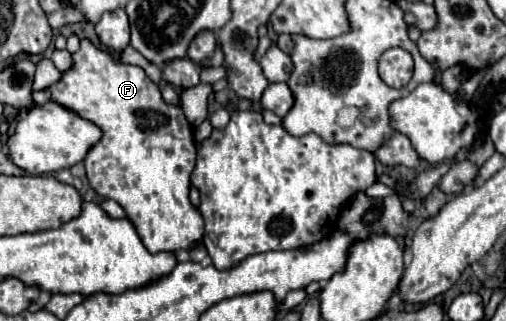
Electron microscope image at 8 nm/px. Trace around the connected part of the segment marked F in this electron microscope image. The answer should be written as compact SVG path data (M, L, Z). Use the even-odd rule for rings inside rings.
M81 39L81 47L79 47L71 57L73 57L73 65L71 65L67 71L61 73L61 79L59 79L57 83L53 83L53 85L49 87L49 91L51 91L51 101L59 103L61 107L67 107L67 109L75 111L79 117L95 123L95 125L103 131L101 139L87 151L85 161L83 161L83 163L85 163L85 171L87 171L89 185L93 187L93 191L95 191L97 195L101 195L101 197L105 197L105 199L113 199L113 201L117 201L117 203L125 209L127 219L131 219L131 223L135 223L135 229L139 231L139 237L141 237L143 245L145 245L151 253L161 253L161 251L169 251L169 253L175 253L175 251L191 251L197 243L203 241L203 217L199 215L199 211L197 211L197 209L191 205L191 201L189 201L189 175L191 175L191 171L193 171L193 167L195 167L195 153L197 153L197 149L195 149L195 141L193 141L193 129L191 129L191 125L187 123L183 111L181 111L177 105L167 105L167 103L163 101L159 87L145 75L145 71L143 71L141 67L129 65L129 63L121 63L119 55L113 55L113 53L109 53L109 51L103 51L103 49L95 47L89 39Z

